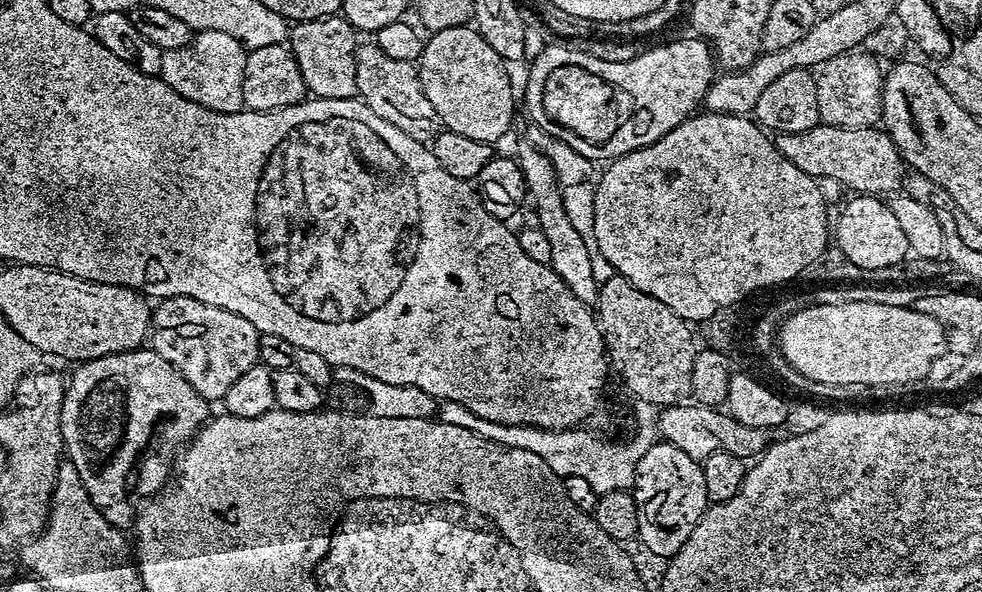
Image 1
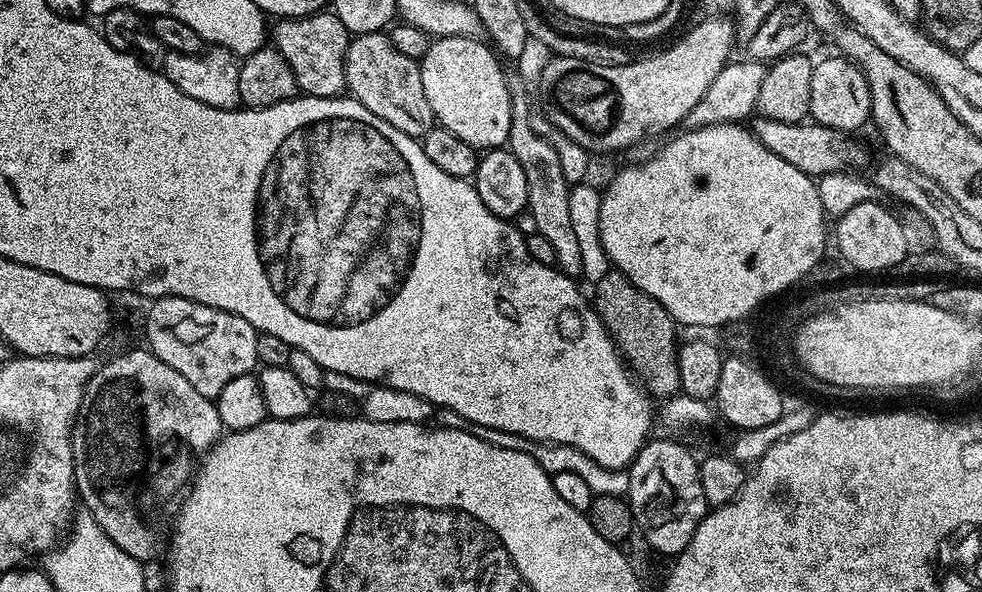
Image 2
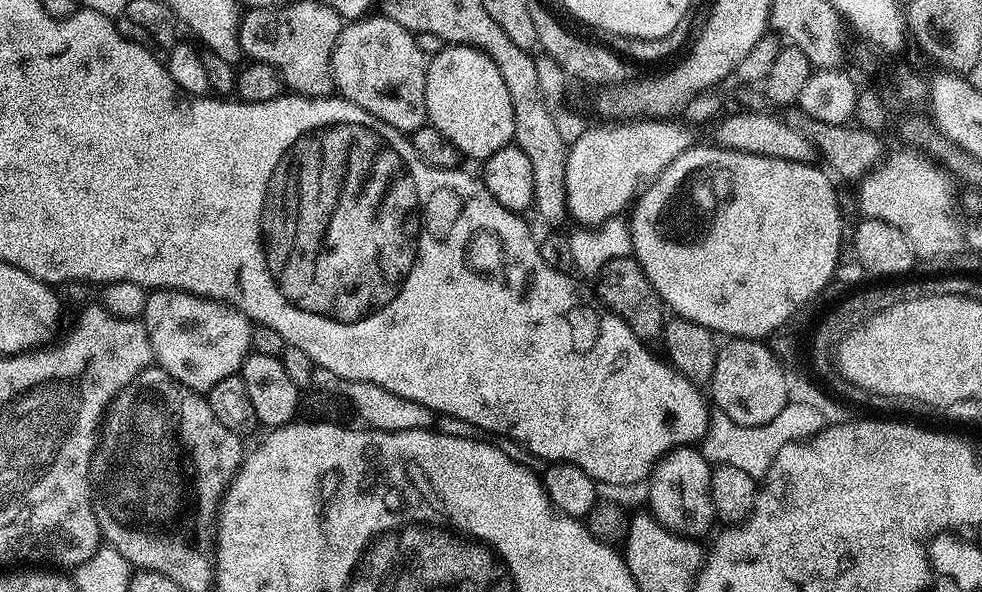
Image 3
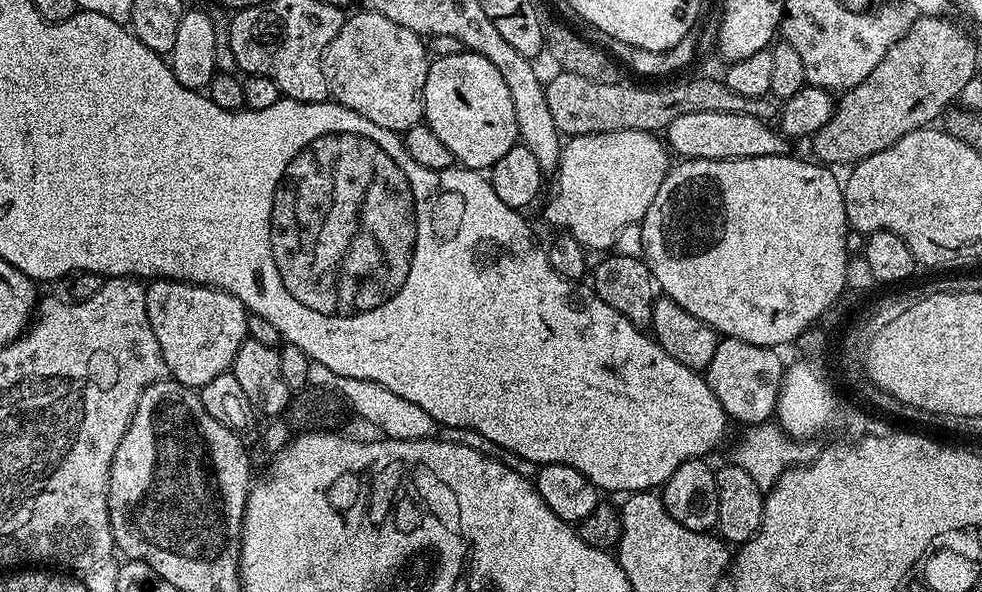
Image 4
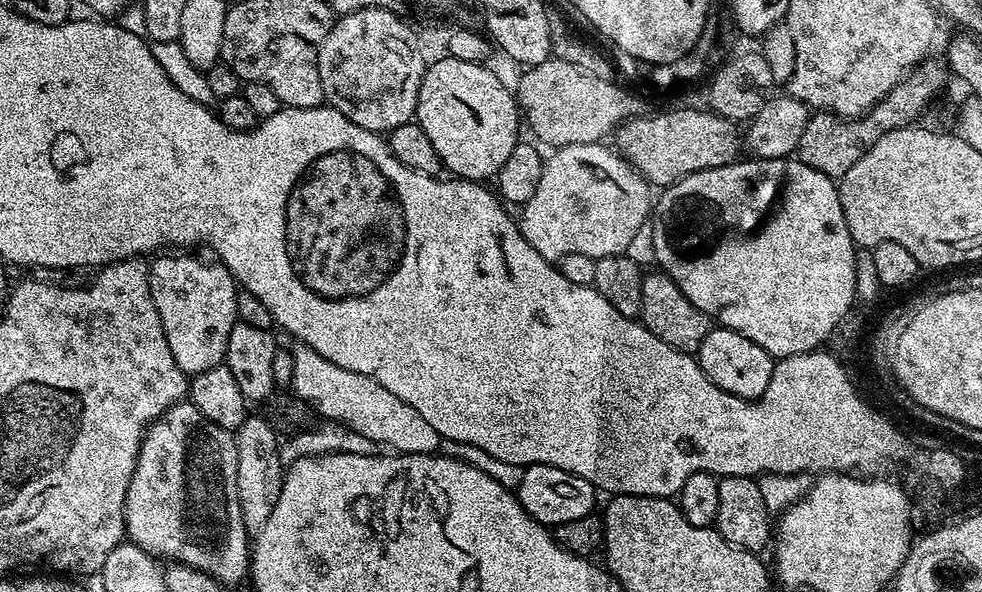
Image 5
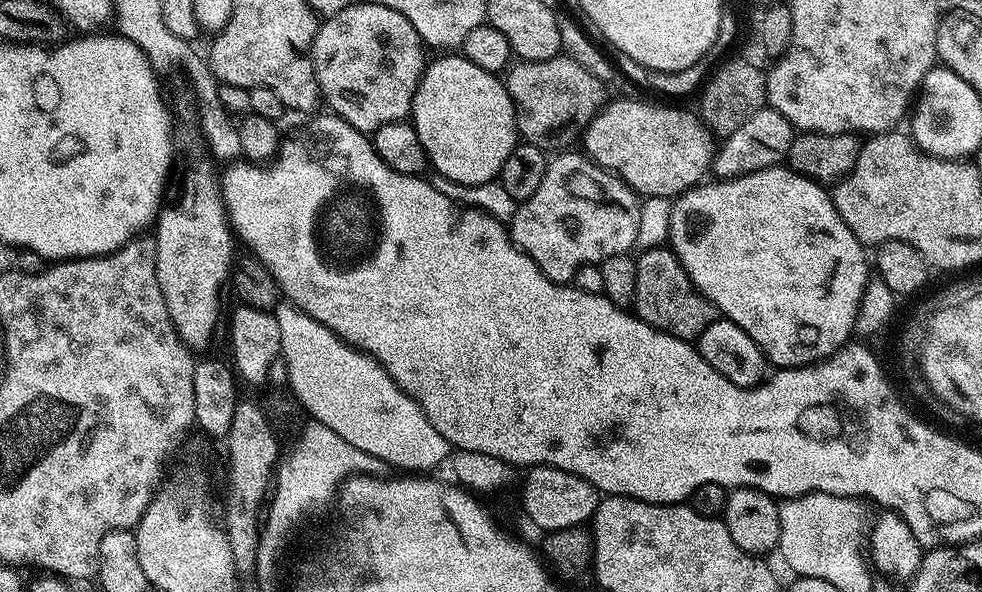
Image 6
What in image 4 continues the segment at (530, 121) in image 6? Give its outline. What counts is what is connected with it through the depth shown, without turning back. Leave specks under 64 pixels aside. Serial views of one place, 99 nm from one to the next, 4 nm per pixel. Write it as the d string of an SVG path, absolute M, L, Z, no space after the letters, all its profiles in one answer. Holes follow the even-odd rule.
M563 70L557 71L556 74L552 81L547 81L544 90L546 106L550 106L554 126L558 126L561 134L568 138L618 130L642 130L660 134L667 130L674 118L699 112L750 114L759 120L772 122L779 117L782 107L781 101L776 98L750 98L734 94L734 90L730 90L730 86L720 78L684 80L681 84L670 85L669 88L635 88L625 82L603 85L601 82L592 82L588 78Z

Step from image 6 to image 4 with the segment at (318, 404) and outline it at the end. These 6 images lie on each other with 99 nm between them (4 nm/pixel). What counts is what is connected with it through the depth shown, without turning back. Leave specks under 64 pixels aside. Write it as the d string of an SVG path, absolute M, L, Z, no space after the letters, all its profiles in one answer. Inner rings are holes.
M315 362L310 366L309 381L316 386L332 386L335 391L346 401L347 407L352 408L368 424L373 424L377 428L377 433L383 434L389 440L427 440L437 435L438 425L422 406L414 406L414 402L406 402L406 398L398 398L394 390L386 390L378 382L369 380L359 380L358 378L346 378L336 376L326 366Z

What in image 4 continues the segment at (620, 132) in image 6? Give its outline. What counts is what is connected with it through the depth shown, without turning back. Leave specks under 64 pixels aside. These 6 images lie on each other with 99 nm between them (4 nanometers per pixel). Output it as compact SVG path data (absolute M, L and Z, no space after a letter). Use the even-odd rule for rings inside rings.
M733 112L682 114L682 118L674 118L666 130L667 147L675 155L677 152L677 157L685 160L741 160L783 156L789 151L787 143L789 141L771 123L750 114Z

